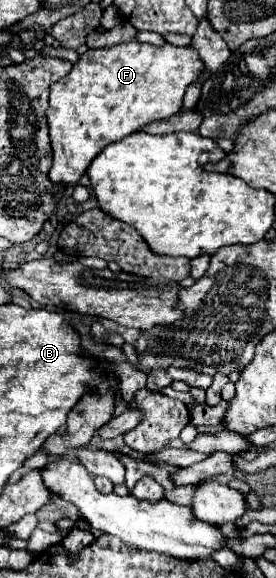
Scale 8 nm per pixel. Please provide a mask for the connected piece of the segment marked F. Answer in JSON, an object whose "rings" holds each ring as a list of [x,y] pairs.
{"rings":[[[128,41],[102,49],[88,49],[84,55],[80,55],[70,73],[50,87],[50,107],[46,111],[46,117],[50,125],[50,141],[54,153],[52,169],[48,173],[52,183],[60,183],[60,187],[66,187],[72,181],[78,181],[86,173],[86,167],[92,163],[92,159],[108,143],[128,137],[142,125],[176,115],[182,109],[186,87],[196,83],[202,71],[204,65],[192,47],[174,47],[170,43],[156,47],[150,43]]]}

